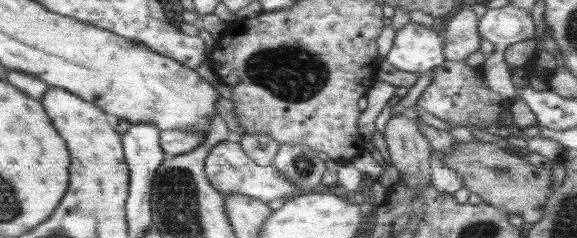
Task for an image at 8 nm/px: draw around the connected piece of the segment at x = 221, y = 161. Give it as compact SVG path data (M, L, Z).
M237 139L221 142L212 147L210 152L208 152L203 167L206 178L210 181L212 187L222 195L232 193L244 194L263 202L269 202L273 199L289 200L308 192L292 184L273 165L270 167L257 165L252 159L247 157Z

